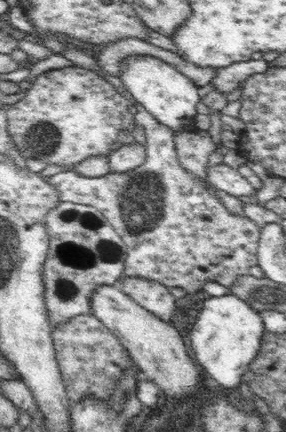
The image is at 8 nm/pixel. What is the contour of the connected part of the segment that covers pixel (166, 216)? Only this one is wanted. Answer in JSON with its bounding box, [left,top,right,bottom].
[43,106,260,294]

